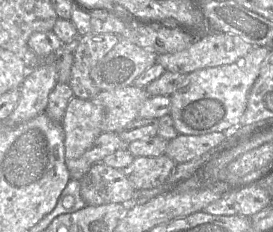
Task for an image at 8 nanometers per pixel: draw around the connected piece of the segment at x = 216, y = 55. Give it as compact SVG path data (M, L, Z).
M212 32L182 51L158 54L156 63L166 71L188 74L203 68L232 64L253 48L252 44L238 35Z

